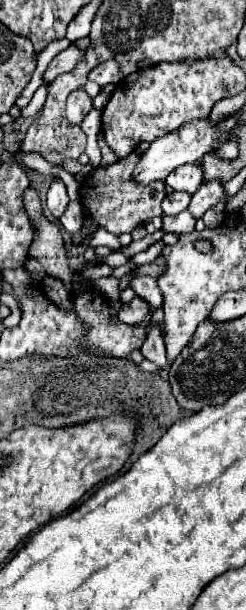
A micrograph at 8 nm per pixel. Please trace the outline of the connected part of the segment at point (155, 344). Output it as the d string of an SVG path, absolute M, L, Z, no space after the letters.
M150 331L150 335L146 335L144 345L140 347L142 355L156 363L156 365L166 365L166 347L164 347L164 337L160 331Z

